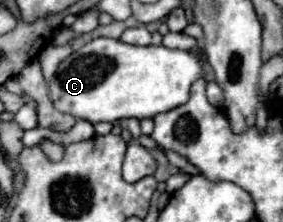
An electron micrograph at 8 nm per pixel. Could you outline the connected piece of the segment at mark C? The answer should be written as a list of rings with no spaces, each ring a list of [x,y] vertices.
[[[97,37],[85,43],[81,49],[73,51],[65,61],[61,61],[57,73],[49,81],[49,99],[53,101],[55,109],[67,115],[73,115],[75,119],[85,119],[91,123],[101,121],[119,121],[127,117],[155,117],[157,113],[175,109],[177,105],[183,105],[189,99],[191,83],[197,81],[203,75],[201,59],[189,51],[181,49],[167,49],[167,47],[135,47],[125,45],[123,41],[109,39],[109,37]]]

